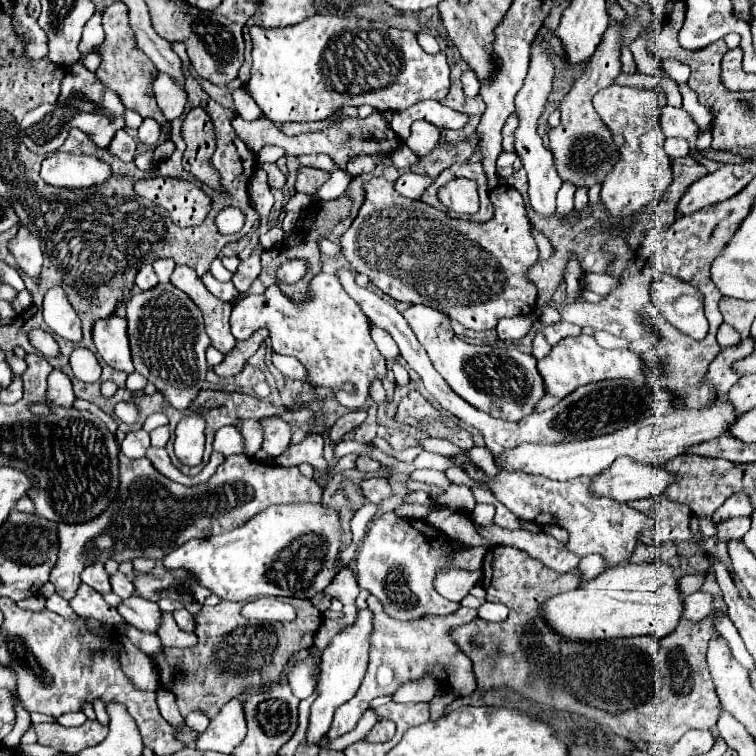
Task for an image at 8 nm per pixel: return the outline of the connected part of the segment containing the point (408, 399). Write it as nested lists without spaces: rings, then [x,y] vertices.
[[[410,391],[400,401],[396,421],[406,423],[406,425],[414,425],[414,427],[426,431],[430,437],[444,437],[446,435],[444,433],[446,425],[442,423],[440,413],[418,391]]]

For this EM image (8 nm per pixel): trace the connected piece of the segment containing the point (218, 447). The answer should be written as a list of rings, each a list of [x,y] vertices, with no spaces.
[[[232,425],[220,428],[214,436],[213,451],[217,451],[224,457],[232,453],[242,453],[242,437],[238,429]]]

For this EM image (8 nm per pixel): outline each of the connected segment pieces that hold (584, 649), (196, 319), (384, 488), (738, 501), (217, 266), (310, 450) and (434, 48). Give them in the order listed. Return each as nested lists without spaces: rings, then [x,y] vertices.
[[[494,545],[488,549],[488,555],[482,565],[482,587],[486,589],[486,601],[504,603],[510,609],[510,615],[502,623],[490,623],[484,619],[474,619],[466,625],[458,625],[450,631],[450,639],[472,659],[478,689],[486,691],[492,687],[512,687],[516,693],[526,699],[534,699],[542,705],[550,705],[562,711],[578,713],[590,717],[602,725],[608,725],[616,735],[622,735],[634,743],[658,743],[674,745],[678,739],[692,727],[712,729],[720,717],[720,701],[714,693],[714,683],[706,665],[706,651],[712,637],[720,633],[714,629],[714,619],[704,619],[690,623],[682,619],[678,627],[662,639],[652,635],[646,637],[620,637],[610,641],[582,643],[568,641],[548,627],[542,615],[542,603],[562,591],[576,589],[582,581],[582,571],[576,567],[568,573],[556,573],[544,563],[532,559],[526,551]]]
[[[158,283],[148,291],[130,295],[124,301],[124,307],[136,371],[154,383],[156,389],[166,395],[172,407],[184,411],[202,389],[202,381],[208,369],[204,353],[212,345],[204,331],[200,307],[172,283]]]
[[[370,477],[362,483],[362,493],[370,503],[380,503],[392,495],[392,487],[384,477]]]
[[[736,493],[734,497],[728,497],[726,503],[714,511],[712,515],[712,521],[718,523],[718,521],[724,521],[728,517],[740,517],[740,515],[750,515],[754,509],[750,505],[750,499],[746,493]]]
[[[216,257],[214,261],[212,261],[212,267],[210,267],[210,271],[212,271],[212,275],[218,279],[218,281],[230,281],[232,279],[232,271],[228,271],[224,265],[222,265],[222,261]]]
[[[320,433],[306,435],[298,445],[290,445],[282,455],[272,459],[276,465],[292,467],[300,463],[310,463],[316,471],[328,471],[328,461],[324,459],[324,439]]]
[[[422,33],[422,35],[418,35],[418,41],[420,41],[420,47],[424,47],[428,53],[432,53],[432,55],[436,55],[438,51],[440,51],[440,47],[438,47],[438,41],[432,37],[432,35],[428,35],[428,33]]]

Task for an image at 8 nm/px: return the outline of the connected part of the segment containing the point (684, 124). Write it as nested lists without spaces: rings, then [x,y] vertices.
[[[664,105],[664,107],[660,107],[660,113],[658,113],[656,119],[658,119],[658,123],[660,123],[666,137],[682,137],[690,145],[694,145],[698,125],[692,121],[688,111],[684,111],[682,107]]]

